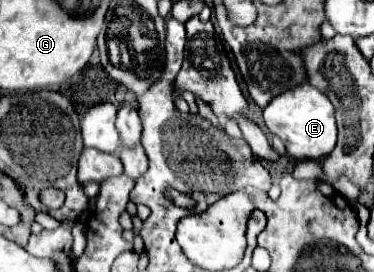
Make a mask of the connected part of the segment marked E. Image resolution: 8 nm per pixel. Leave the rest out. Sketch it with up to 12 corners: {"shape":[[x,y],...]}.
{"shape":[[303,82],[263,110],[269,132],[297,160],[337,142],[335,108]]}

